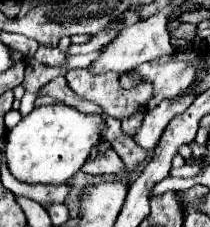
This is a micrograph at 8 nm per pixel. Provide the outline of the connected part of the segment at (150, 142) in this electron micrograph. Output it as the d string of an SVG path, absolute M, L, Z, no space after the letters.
M184 95L178 101L172 99L164 99L152 113L148 113L140 125L140 129L136 129L136 133L132 135L132 139L142 147L142 149L152 149L158 145L166 125L172 121L172 117L180 115L184 109L188 109L188 105L192 105L194 95Z

